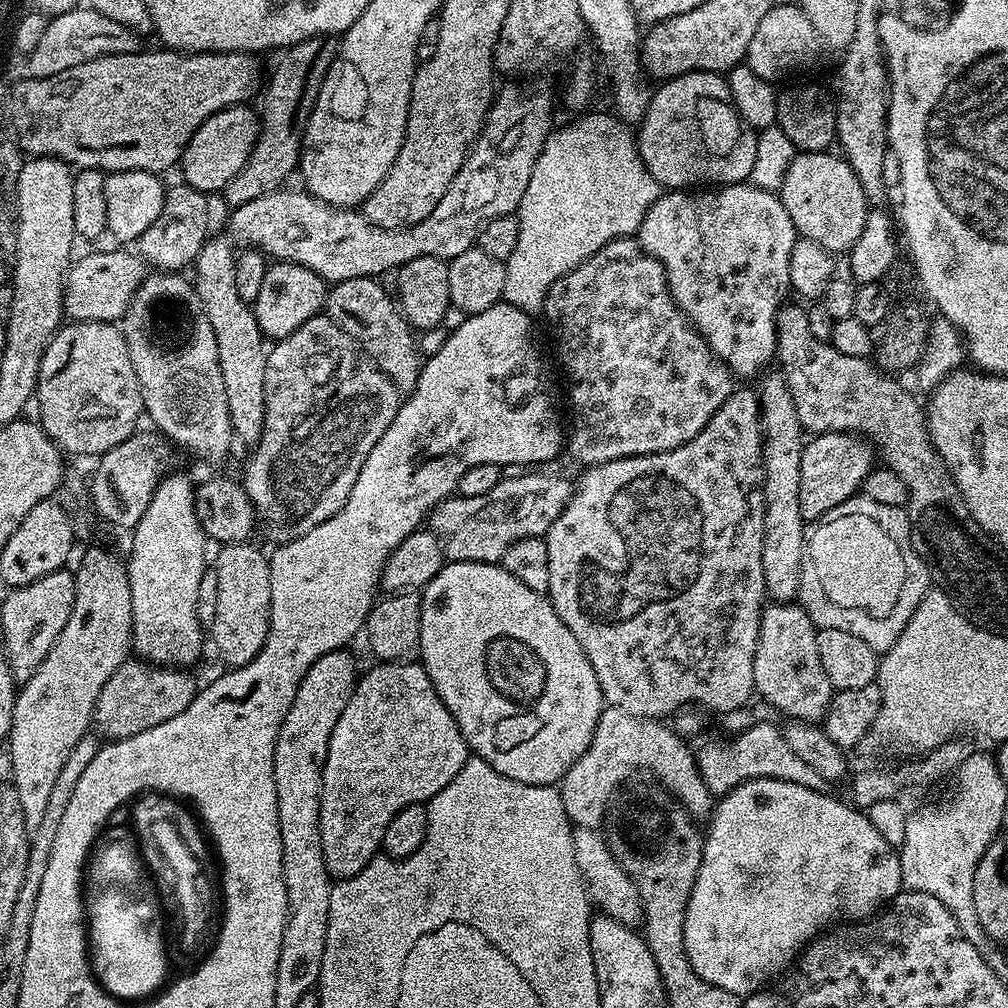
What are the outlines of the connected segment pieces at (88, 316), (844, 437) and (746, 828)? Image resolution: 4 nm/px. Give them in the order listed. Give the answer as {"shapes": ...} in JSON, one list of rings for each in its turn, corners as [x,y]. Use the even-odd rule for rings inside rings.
{"shapes":[[[[135,251],[92,252],[69,267],[64,281],[64,315],[69,321],[123,321],[134,295],[142,286],[146,265]]],[[[821,432],[813,435],[802,450],[802,479],[798,486],[798,506],[802,508],[805,522],[815,522],[834,506],[852,499],[864,487],[864,480],[874,467],[874,448],[867,439],[851,432]]],[[[774,778],[747,780],[744,784],[738,785],[734,790],[725,792],[719,797],[707,821],[707,824],[709,823],[708,834],[706,830],[706,835],[703,837],[704,857],[700,863],[698,878],[694,882],[694,890],[690,894],[690,902],[686,906],[686,922],[684,923],[684,949],[690,966],[694,974],[698,974],[698,978],[722,990],[730,990],[730,994],[747,998],[753,992],[760,991],[769,982],[775,981],[829,926],[837,922],[855,922],[871,917],[902,891],[899,851],[893,848],[890,842],[886,842],[886,838],[878,834],[878,830],[874,830],[874,822],[870,822],[870,818],[861,809],[853,808],[843,799],[840,800],[835,800],[828,792],[815,792],[806,786],[798,786],[798,782],[782,782]]]]}

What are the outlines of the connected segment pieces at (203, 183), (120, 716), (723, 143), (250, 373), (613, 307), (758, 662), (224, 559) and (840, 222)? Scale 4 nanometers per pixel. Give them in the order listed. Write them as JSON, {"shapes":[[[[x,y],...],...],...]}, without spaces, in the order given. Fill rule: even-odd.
{"shapes":[[[[252,106],[224,108],[218,114],[206,118],[202,126],[190,138],[180,158],[179,171],[184,171],[183,183],[205,194],[223,193],[224,187],[246,166],[250,154],[260,136],[260,117]]],[[[129,658],[114,674],[102,690],[96,708],[92,711],[95,731],[105,741],[125,740],[142,730],[150,730],[162,722],[170,722],[174,714],[182,714],[196,697],[198,683],[191,671],[159,664],[149,664],[140,658]]],[[[687,72],[661,84],[638,125],[638,147],[646,170],[668,190],[747,181],[754,170],[757,133],[738,114],[727,79],[715,72]]],[[[224,234],[215,236],[204,241],[198,254],[194,265],[194,283],[198,298],[206,310],[206,318],[210,318],[210,326],[214,326],[214,342],[218,342],[218,362],[222,366],[222,382],[226,386],[226,402],[235,443],[255,446],[260,443],[264,429],[269,349],[265,334],[256,321],[253,305],[242,302],[238,294],[238,285],[234,282],[237,253],[232,252],[233,241]]],[[[639,239],[611,240],[606,246],[599,248],[589,260],[583,260],[574,270],[558,278],[558,282],[550,286],[548,296],[544,300],[542,316],[548,319],[548,324],[552,327],[552,336],[556,339],[556,352],[560,355],[560,364],[568,375],[568,396],[572,399],[572,429],[569,427],[566,432],[566,452],[569,452],[580,466],[605,464],[614,462],[618,458],[649,456],[674,450],[698,435],[706,426],[706,422],[710,422],[718,406],[722,406],[722,402],[726,402],[726,398],[734,390],[734,377],[731,370],[712,354],[710,346],[676,305],[668,289],[668,279],[663,266],[650,254],[644,252]]],[[[772,602],[760,614],[758,646],[754,650],[754,682],[756,692],[768,704],[773,704],[785,718],[819,725],[828,715],[828,707],[834,695],[830,678],[822,670],[822,658],[818,658],[817,627],[808,616],[808,611],[796,602]]],[[[245,542],[243,544],[226,544],[219,550],[220,553],[216,556],[216,564],[214,564],[214,570],[218,574],[218,610],[214,610],[214,622],[210,626],[210,640],[216,643],[216,648],[220,651],[220,656],[225,660],[225,665],[239,666],[242,664],[248,664],[256,657],[258,650],[262,650],[262,646],[266,642],[268,637],[268,627],[270,626],[270,610],[272,609],[272,603],[270,602],[270,570],[268,569],[269,557],[263,556],[258,549],[255,548],[255,543]]],[[[831,151],[796,154],[789,162],[778,195],[782,206],[786,206],[786,214],[790,214],[790,222],[794,222],[803,239],[818,242],[827,252],[844,254],[858,242],[858,234],[862,234],[862,226],[866,226],[870,201],[864,197],[847,160],[832,155]]]]}

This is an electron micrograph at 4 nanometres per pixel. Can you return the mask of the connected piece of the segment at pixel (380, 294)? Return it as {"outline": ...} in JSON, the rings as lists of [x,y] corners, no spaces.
{"outline":[[[371,276],[335,281],[326,292],[326,314],[356,340],[361,350],[380,367],[386,378],[392,380],[400,393],[411,394],[420,377],[422,353],[412,325],[404,319],[389,289],[387,292],[380,283],[379,279]]]}

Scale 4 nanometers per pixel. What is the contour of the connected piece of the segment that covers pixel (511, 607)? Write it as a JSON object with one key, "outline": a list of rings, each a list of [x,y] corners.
{"outline":[[[455,562],[445,563],[439,574],[422,589],[420,596],[420,651],[426,674],[438,690],[438,698],[450,710],[454,722],[458,722],[458,730],[462,730],[462,738],[466,738],[469,749],[479,759],[485,760],[498,774],[506,774],[506,778],[514,778],[514,782],[533,784],[534,786],[559,785],[565,774],[582,758],[582,754],[590,746],[594,738],[594,730],[598,726],[598,718],[605,710],[604,695],[598,686],[598,674],[594,674],[594,666],[590,666],[590,658],[582,650],[578,638],[570,634],[570,626],[558,618],[551,600],[542,592],[530,590],[523,582],[518,582],[514,574],[510,574],[499,564],[483,564],[482,562]]]}

